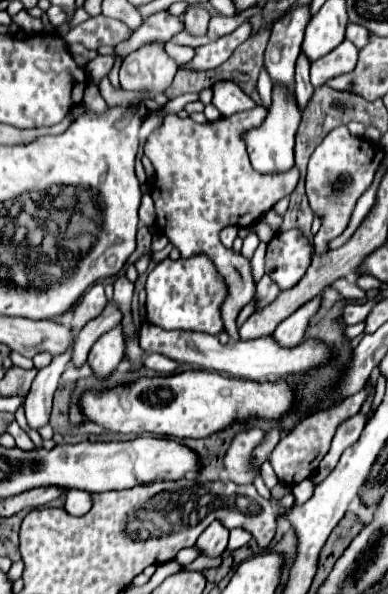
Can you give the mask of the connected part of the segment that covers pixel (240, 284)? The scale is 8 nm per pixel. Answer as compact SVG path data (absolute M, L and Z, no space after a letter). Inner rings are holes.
M254 107L208 125L194 123L190 117L180 119L178 115L166 115L162 125L152 131L144 145L144 153L156 171L152 185L156 227L170 239L182 257L206 253L214 261L218 273L226 277L226 283L230 283L230 297L226 299L226 305L222 305L222 317L224 329L236 341L238 329L234 321L238 311L252 301L256 281L252 277L252 261L240 252L224 247L219 233L226 225L248 227L256 223L272 205L292 193L298 183L296 167L282 175L262 175L250 165L244 131L260 127L266 115L268 111L264 107Z

